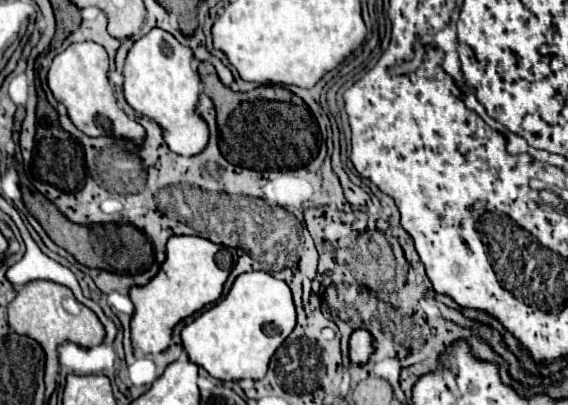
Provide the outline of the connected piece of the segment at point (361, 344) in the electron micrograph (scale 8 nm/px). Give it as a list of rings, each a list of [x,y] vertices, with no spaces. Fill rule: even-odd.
[[[355,330],[351,334],[351,342],[349,342],[349,352],[351,352],[351,360],[353,362],[367,362],[369,354],[373,352],[373,346],[371,346],[371,334],[367,330]]]

